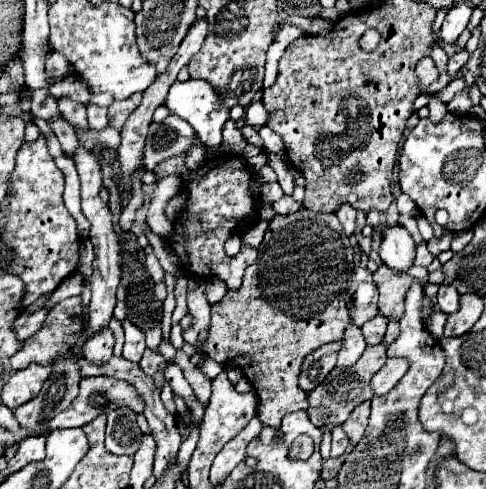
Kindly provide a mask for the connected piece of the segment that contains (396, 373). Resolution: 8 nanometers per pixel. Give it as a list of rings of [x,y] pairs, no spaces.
[[[388,359],[386,365],[370,379],[370,387],[374,395],[386,395],[398,383],[398,379],[402,379],[406,367],[408,363],[404,359]]]

